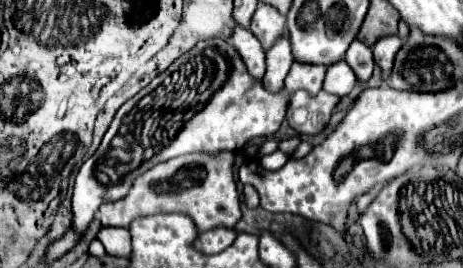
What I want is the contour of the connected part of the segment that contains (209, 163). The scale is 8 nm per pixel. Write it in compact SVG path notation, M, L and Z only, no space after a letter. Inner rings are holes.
M183 155L159 163L145 175L137 177L129 195L117 203L105 203L99 209L99 221L103 227L125 227L139 217L157 213L187 213L197 231L205 233L215 227L235 227L241 217L241 201L231 173L233 155L221 155L221 159L209 159L209 155Z

